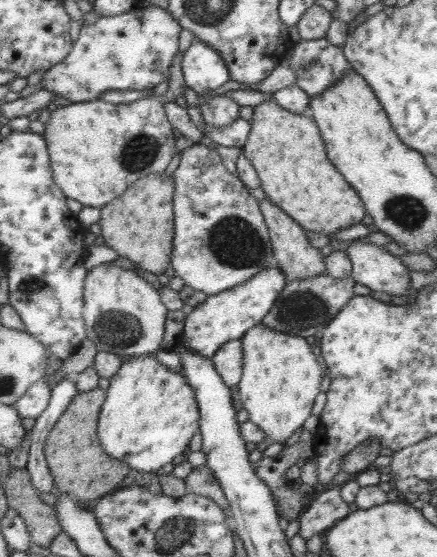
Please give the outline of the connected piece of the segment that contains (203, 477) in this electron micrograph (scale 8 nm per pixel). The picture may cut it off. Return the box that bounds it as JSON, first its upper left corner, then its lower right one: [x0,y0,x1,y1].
[185,464,230,515]

